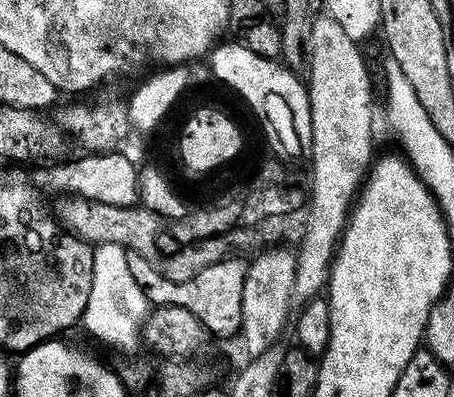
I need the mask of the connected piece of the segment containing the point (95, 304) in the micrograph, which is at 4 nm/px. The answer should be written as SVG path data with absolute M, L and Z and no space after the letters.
M101 244L95 248L93 290L89 290L89 302L81 321L81 328L89 335L123 352L131 352L141 344L143 321L149 315L147 295L141 286L137 286L137 278L133 278L129 271L127 253L127 249L119 244Z

